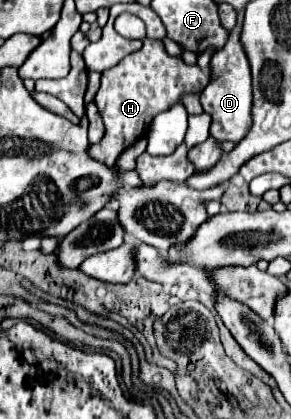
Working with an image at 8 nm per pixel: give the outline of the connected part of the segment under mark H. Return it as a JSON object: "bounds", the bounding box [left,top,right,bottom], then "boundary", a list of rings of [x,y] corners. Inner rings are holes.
{"bounds":[91,39,209,165],"boundary":[[[145,39],[143,47],[137,53],[131,53],[131,57],[125,57],[117,67],[111,67],[109,71],[101,73],[101,87],[97,91],[95,105],[99,107],[103,123],[107,127],[107,137],[105,137],[105,141],[91,145],[91,157],[99,157],[99,161],[103,161],[105,165],[115,165],[115,161],[123,153],[123,149],[133,145],[139,139],[141,131],[147,133],[147,129],[157,113],[161,113],[163,109],[169,109],[175,101],[181,101],[183,93],[203,89],[207,85],[207,79],[209,79],[209,75],[205,75],[197,65],[187,65],[181,57],[171,57],[165,51],[163,41]],[[103,145],[123,145],[123,149],[103,149]]]}

